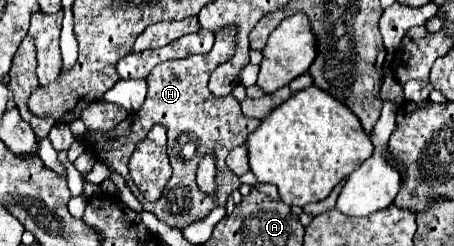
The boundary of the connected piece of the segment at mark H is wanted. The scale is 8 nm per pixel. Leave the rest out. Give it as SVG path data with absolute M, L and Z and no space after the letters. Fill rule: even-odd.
M223 29L215 35L215 45L207 55L191 55L191 57L183 57L179 61L159 63L157 67L153 67L151 75L147 77L147 85L149 85L147 99L145 99L143 107L131 115L131 119L127 117L123 123L119 123L111 131L105 131L105 133L87 131L83 137L87 149L95 151L95 155L101 153L101 157L105 157L111 163L111 167L125 177L129 189L139 199L143 209L153 211L163 223L167 223L171 227L185 229L187 225L205 219L215 205L225 205L231 191L241 185L239 177L235 173L231 173L231 169L227 169L225 159L233 147L245 143L247 135L251 131L255 131L255 127L259 125L259 119L247 119L241 113L241 105L235 97L215 97L207 89L211 71L219 63L225 63L233 55L233 51L235 51L235 29ZM157 123L167 129L167 137L169 137L167 153L169 153L169 161L173 167L173 177L165 185L161 201L147 203L145 197L141 195L141 191L131 181L127 163L131 159L131 153L135 151L137 141L143 141L143 137L147 137L147 133ZM207 153L215 157L215 165L217 165L215 195L205 195L197 185L199 161Z

